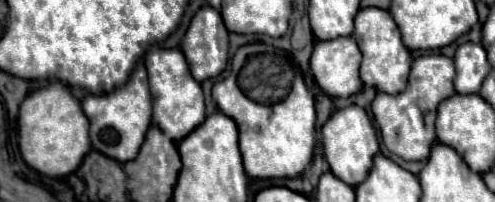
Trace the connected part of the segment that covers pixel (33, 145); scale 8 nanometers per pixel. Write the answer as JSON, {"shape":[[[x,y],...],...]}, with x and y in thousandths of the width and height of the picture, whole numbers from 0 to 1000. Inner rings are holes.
{"shape":[[[109,416],[93,446],[61,465],[40,515],[36,574],[40,634],[40,752],[48,802],[73,851],[105,881],[145,861],[182,752],[178,693],[178,584],[170,574],[162,505],[149,495],[125,416]]]}

